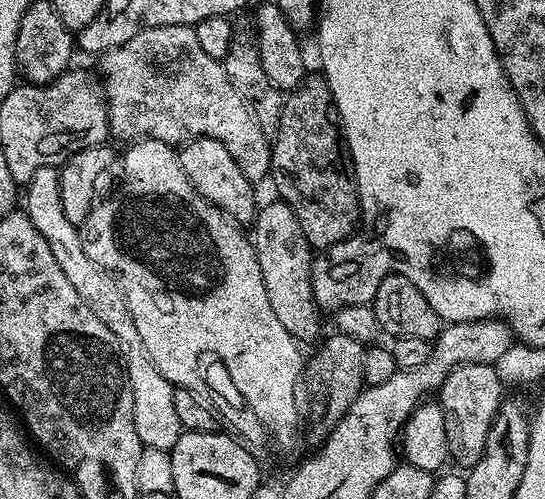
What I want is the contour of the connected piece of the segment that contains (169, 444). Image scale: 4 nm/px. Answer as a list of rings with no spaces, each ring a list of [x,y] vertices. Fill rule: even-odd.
[[[47,166],[38,168],[34,176],[26,183],[28,195],[23,195],[22,210],[28,215],[28,219],[46,236],[46,244],[50,244],[50,252],[54,252],[54,260],[62,272],[66,272],[66,280],[74,284],[80,299],[110,328],[110,332],[116,338],[117,347],[122,355],[124,371],[128,373],[130,380],[130,392],[134,396],[134,429],[138,431],[138,440],[144,447],[162,448],[169,452],[178,444],[182,427],[178,420],[178,412],[174,409],[174,392],[177,387],[173,386],[162,372],[150,360],[146,348],[142,344],[142,336],[138,336],[138,328],[134,328],[134,320],[130,316],[128,299],[124,297],[121,283],[108,271],[103,270],[82,248],[80,231],[77,226],[66,220],[66,212],[62,212],[62,196],[60,195],[60,171],[57,167]]]

